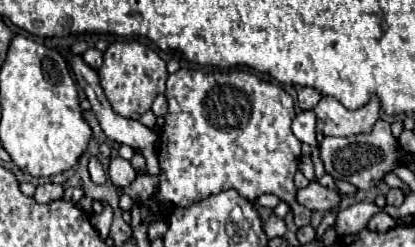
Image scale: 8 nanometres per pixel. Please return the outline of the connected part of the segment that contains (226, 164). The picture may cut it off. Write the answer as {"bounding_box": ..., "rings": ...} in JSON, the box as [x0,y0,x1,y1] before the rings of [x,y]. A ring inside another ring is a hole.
{"bounding_box":[159,68,311,228],"rings":[[[181,68],[169,76],[165,96],[169,110],[159,146],[163,204],[191,206],[229,188],[251,202],[269,192],[289,204],[297,228],[311,222],[311,210],[295,204],[293,174],[301,158],[301,142],[291,132],[293,98],[281,86],[245,70],[205,74]]]}

